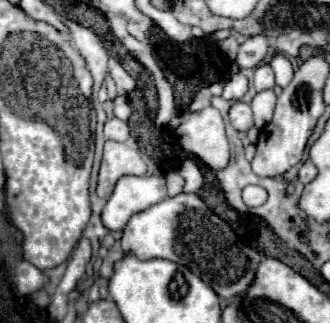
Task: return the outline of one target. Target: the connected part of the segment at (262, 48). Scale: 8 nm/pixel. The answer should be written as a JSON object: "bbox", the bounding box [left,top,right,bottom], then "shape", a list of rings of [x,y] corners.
{"bbox":[236,36,268,68],"shape":[[[252,36],[240,46],[236,64],[240,68],[256,68],[266,56],[266,52],[268,52],[268,40],[264,36]]]}

